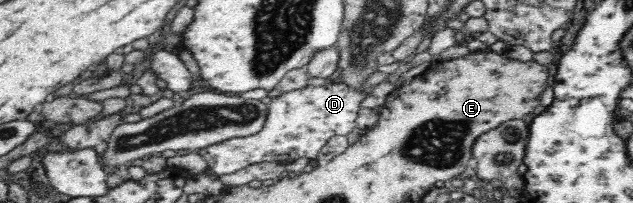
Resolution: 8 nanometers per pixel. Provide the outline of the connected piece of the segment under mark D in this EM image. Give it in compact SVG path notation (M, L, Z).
M341 82L337 84L306 85L302 89L282 92L267 104L264 125L258 133L248 137L234 137L222 143L207 145L197 149L213 173L219 176L237 172L253 163L290 163L300 157L316 159L322 147L334 135L346 136L356 127L356 116L360 103L372 95L373 88L352 88Z

